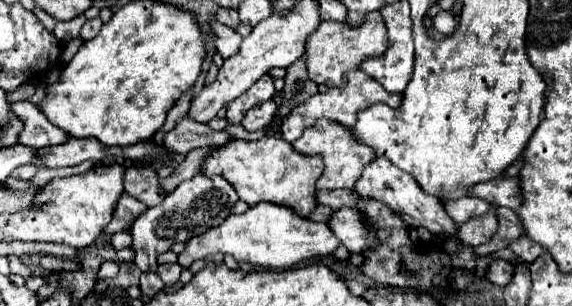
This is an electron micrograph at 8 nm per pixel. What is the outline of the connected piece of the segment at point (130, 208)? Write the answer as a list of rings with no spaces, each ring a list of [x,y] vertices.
[[[121,194],[119,200],[117,200],[117,208],[113,212],[113,218],[105,226],[105,232],[115,234],[115,232],[125,230],[125,226],[133,224],[133,220],[137,216],[141,216],[141,212],[145,212],[145,210],[147,210],[145,204],[141,204],[139,200],[133,200],[129,194]]]

